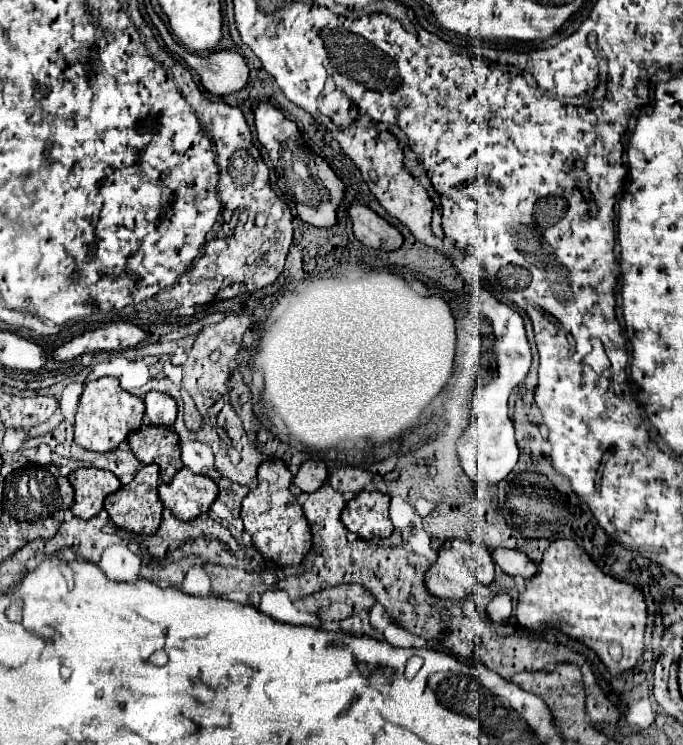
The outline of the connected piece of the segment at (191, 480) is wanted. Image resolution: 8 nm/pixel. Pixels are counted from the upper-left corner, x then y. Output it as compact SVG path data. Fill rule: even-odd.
M182 467L170 483L158 487L162 505L168 507L174 517L182 521L192 521L202 513L208 513L210 505L218 497L218 487L210 477L196 475Z

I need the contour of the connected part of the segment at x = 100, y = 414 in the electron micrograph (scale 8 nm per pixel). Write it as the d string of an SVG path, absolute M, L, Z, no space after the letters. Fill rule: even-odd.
M102 377L96 381L90 381L84 387L78 413L76 413L76 425L74 425L74 441L96 453L106 453L116 449L132 431L138 431L144 417L144 401L120 387L120 381L116 377Z

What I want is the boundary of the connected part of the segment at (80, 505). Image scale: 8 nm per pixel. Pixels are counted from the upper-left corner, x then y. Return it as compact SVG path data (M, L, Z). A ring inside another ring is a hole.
M96 467L76 469L68 475L68 479L76 491L72 513L80 519L96 517L104 507L104 499L120 489L120 481L112 471Z

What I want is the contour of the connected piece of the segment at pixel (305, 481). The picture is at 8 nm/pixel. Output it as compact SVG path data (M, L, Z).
M310 459L310 461L306 461L306 463L300 465L298 473L294 475L294 485L300 487L306 493L312 493L312 491L316 491L316 489L322 487L326 475L328 475L328 469L326 469L324 461Z

